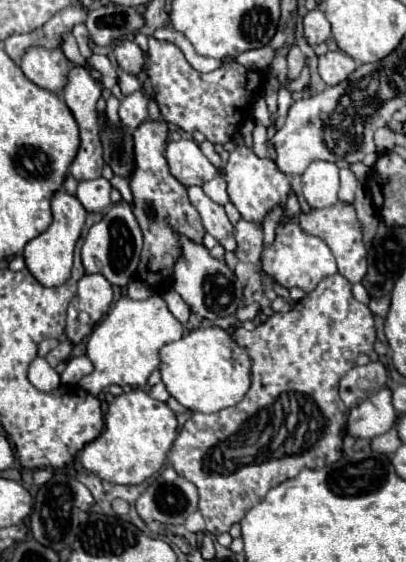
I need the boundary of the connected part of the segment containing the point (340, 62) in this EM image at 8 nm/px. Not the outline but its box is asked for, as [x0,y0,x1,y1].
[319,50,357,86]

